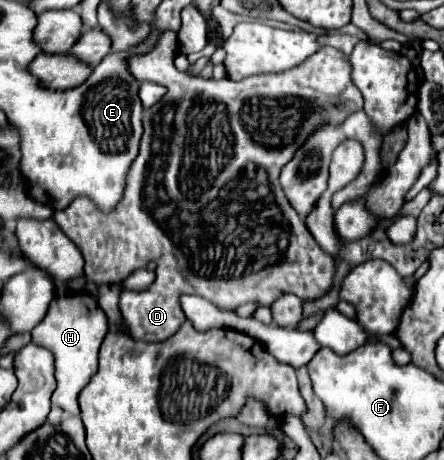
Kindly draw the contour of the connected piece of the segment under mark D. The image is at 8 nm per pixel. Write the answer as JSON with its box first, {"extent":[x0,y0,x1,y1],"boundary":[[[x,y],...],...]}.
{"extent":[52,32,362,342],"boundary":[[[164,32],[150,52],[130,54],[126,60],[136,80],[162,84],[168,92],[154,108],[144,110],[140,154],[128,172],[128,186],[116,210],[104,214],[88,198],[78,198],[52,216],[62,232],[80,248],[86,262],[84,274],[96,284],[118,282],[118,278],[126,278],[132,270],[158,260],[166,252],[170,268],[156,268],[156,280],[148,290],[120,294],[120,312],[126,326],[134,340],[144,342],[162,342],[178,332],[184,324],[184,312],[178,306],[184,294],[202,296],[226,310],[246,302],[268,306],[282,292],[292,292],[302,300],[318,298],[330,288],[334,258],[314,242],[304,220],[286,200],[278,186],[278,172],[318,128],[326,124],[338,126],[350,114],[362,110],[362,94],[350,78],[350,60],[336,48],[324,46],[306,62],[286,72],[248,76],[238,82],[230,78],[204,80],[188,76],[174,66],[176,56],[178,36]]]}

